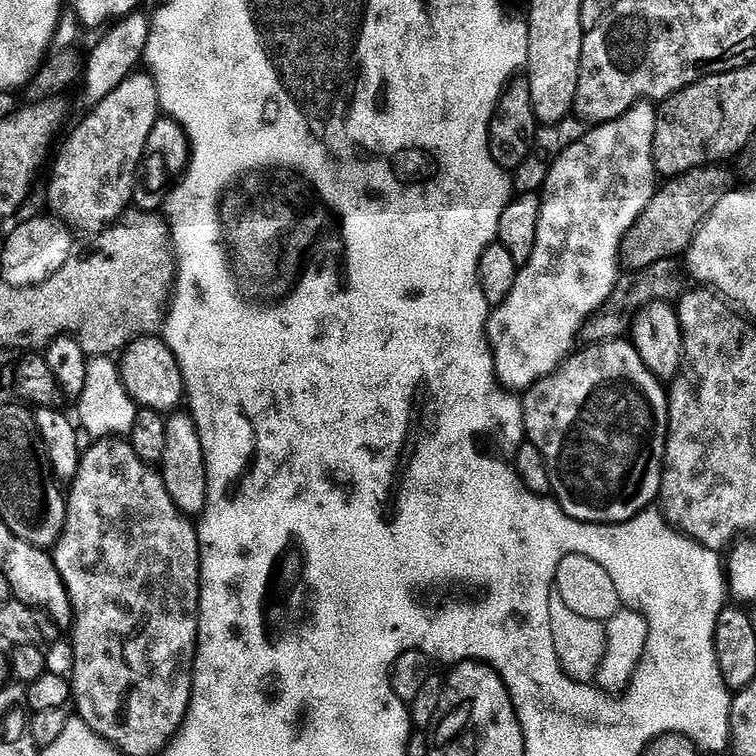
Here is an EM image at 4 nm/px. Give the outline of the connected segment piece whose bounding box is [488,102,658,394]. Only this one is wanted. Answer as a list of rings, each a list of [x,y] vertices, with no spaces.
[[[641,102],[624,116],[593,127],[574,146],[557,156],[550,169],[552,196],[544,196],[540,205],[540,244],[580,244],[580,248],[592,248],[592,244],[604,244],[608,254],[598,260],[552,260],[552,264],[588,264],[588,268],[532,268],[527,260],[521,267],[514,290],[502,304],[491,309],[488,318],[488,342],[496,363],[496,378],[513,394],[524,394],[540,380],[560,372],[569,363],[571,352],[584,323],[601,311],[600,307],[611,298],[620,284],[620,251],[624,239],[641,223],[642,214],[656,197],[658,169],[656,166],[656,126],[658,112],[651,103]]]

